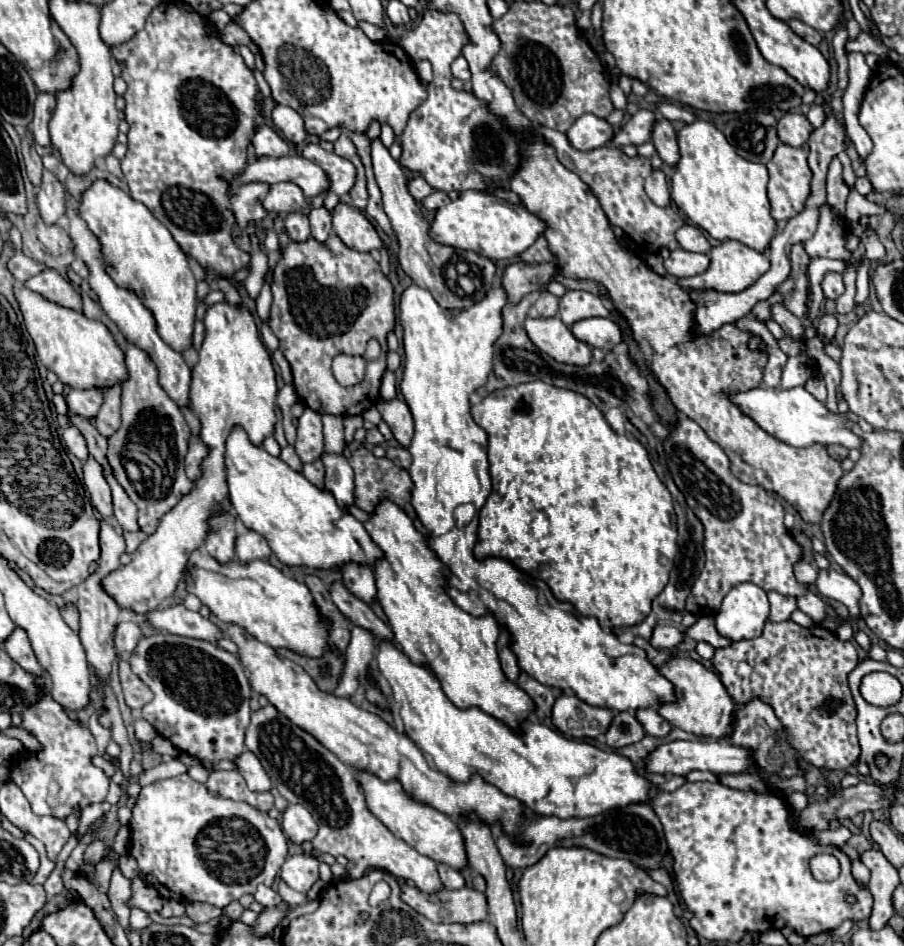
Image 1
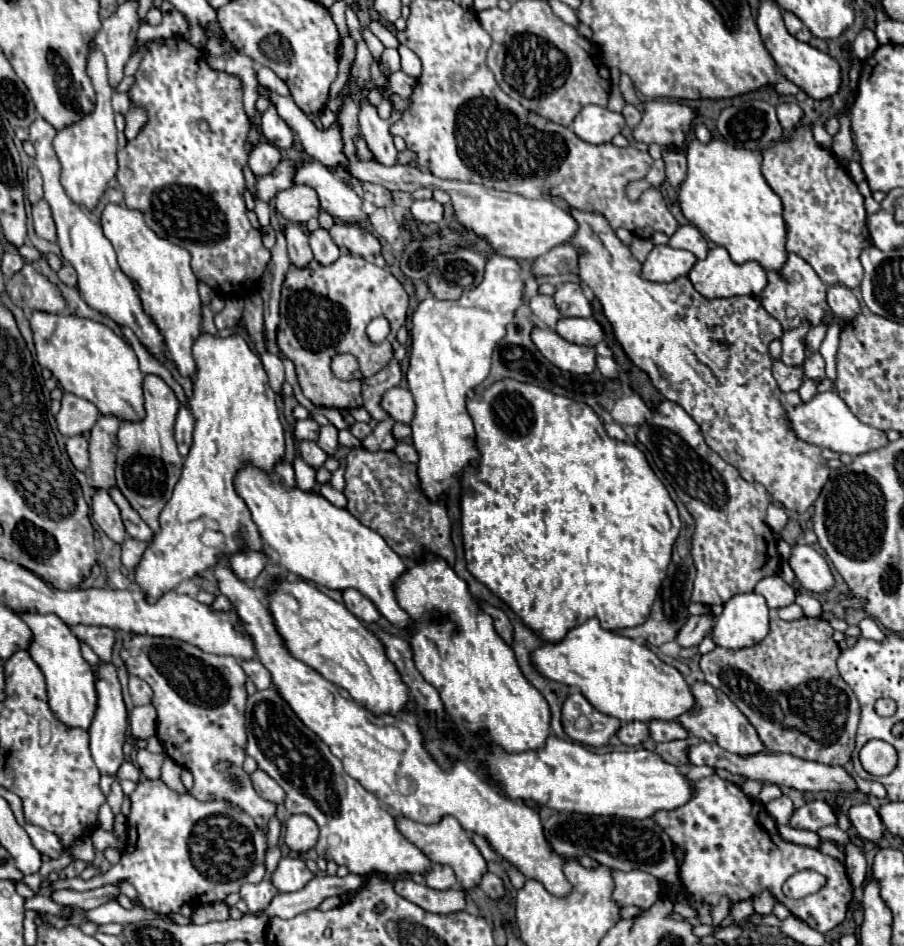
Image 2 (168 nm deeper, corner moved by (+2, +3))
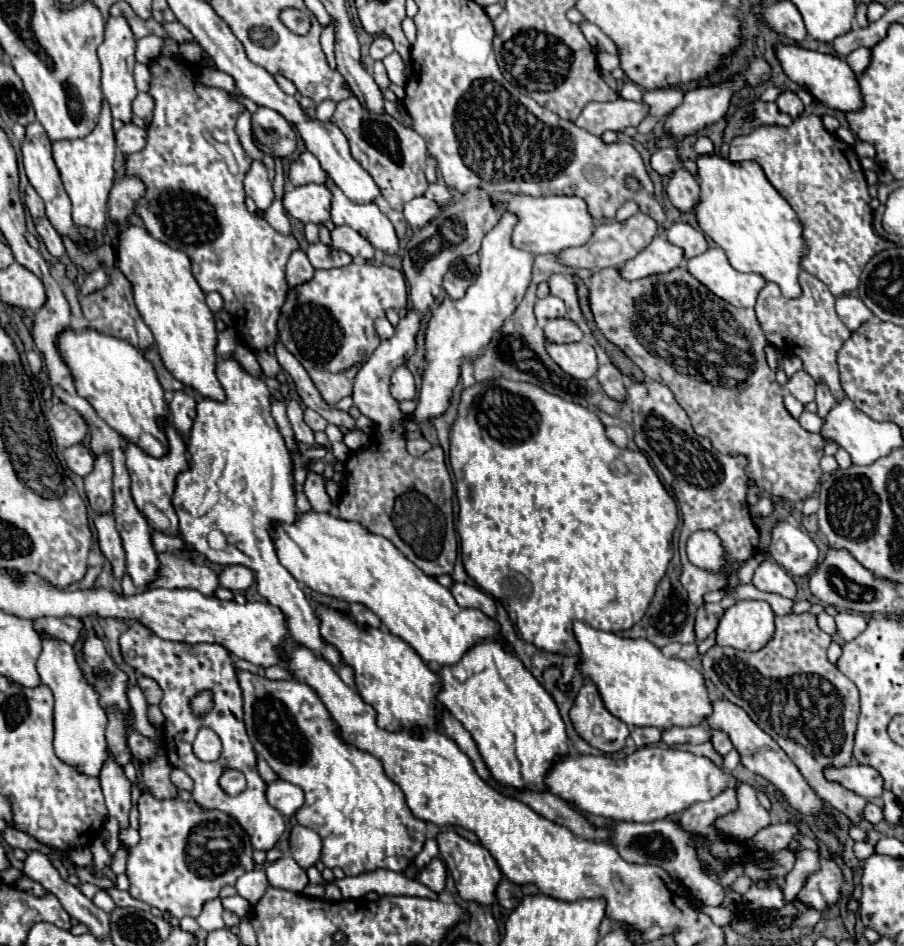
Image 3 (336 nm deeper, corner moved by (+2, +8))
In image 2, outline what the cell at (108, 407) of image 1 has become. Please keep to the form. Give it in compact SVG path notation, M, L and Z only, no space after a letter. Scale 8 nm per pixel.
M100 416L90 430L90 482L96 490L110 492L116 486L116 432L120 420L114 416Z

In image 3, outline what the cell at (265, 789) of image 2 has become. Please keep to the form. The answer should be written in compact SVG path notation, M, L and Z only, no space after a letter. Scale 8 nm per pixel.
M282 779L268 783L266 797L272 807L276 807L282 815L288 815L288 817L292 817L304 803L304 793L300 791L300 787Z

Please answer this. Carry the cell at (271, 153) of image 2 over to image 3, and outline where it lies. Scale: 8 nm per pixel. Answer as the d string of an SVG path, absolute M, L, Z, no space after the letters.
M252 161L250 169L246 171L244 189L246 189L246 195L254 199L254 203L258 205L260 211L270 207L274 193L272 193L272 185L268 181L268 167L262 161Z

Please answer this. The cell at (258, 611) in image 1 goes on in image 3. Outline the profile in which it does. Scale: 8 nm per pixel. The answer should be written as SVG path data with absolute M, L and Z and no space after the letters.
M314 603L314 613L320 621L322 641L336 647L342 663L352 667L356 689L360 697L376 709L380 727L390 731L396 731L396 727L436 727L436 713L440 711L436 693L440 679L408 643L390 631L360 625L350 615L324 603Z

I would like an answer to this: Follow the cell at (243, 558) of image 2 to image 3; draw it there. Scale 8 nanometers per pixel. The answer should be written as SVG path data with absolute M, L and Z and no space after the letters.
M228 565L224 567L218 579L222 587L230 591L238 591L238 589L248 589L254 583L254 573L244 565Z

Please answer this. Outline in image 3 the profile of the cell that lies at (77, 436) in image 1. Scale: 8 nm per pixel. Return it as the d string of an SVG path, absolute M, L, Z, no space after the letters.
M76 443L72 447L66 447L64 459L66 459L66 465L70 467L70 471L74 471L80 477L86 477L94 465L94 455L84 443Z

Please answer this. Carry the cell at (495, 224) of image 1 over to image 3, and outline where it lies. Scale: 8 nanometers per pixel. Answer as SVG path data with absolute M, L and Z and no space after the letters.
M492 193L490 201L494 205L504 205L508 213L518 217L518 223L512 231L512 245L532 255L558 253L568 247L578 247L584 245L592 235L594 219L588 215L586 203L580 197L530 197L524 193Z

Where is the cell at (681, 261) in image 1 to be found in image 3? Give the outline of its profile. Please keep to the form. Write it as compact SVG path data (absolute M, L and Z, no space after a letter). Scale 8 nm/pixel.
M654 237L652 243L634 259L620 267L624 279L642 279L648 275L668 273L684 263L684 251L672 245L666 237Z

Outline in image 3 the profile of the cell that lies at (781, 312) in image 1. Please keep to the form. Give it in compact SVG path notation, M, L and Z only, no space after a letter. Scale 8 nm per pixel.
M824 381L816 383L816 403L818 403L818 415L820 417L824 417L832 409L832 403L836 403L836 399L832 397L832 393Z

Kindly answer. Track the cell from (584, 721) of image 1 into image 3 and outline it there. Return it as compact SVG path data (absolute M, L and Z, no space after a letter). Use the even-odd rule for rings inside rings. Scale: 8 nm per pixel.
M592 683L584 685L578 691L574 705L572 705L572 711L570 711L570 717L572 717L576 731L592 747L596 747L604 753L614 753L614 751L622 749L626 737L630 735L628 725L622 723L618 717L614 717L602 705L602 699ZM590 697L594 697L594 703Z

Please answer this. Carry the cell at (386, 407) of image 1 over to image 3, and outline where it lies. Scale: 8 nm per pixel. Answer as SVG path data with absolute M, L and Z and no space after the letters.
M406 365L398 367L392 373L392 387L390 387L390 395L396 401L404 401L404 399L414 399L416 397L416 387L414 387L414 377L408 371Z

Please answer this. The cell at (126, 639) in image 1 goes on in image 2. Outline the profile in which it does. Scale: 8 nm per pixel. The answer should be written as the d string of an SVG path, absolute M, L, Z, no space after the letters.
M72 626L74 636L88 644L102 662L110 662L110 654L112 654L112 646L114 646L114 630L106 628L106 626Z

